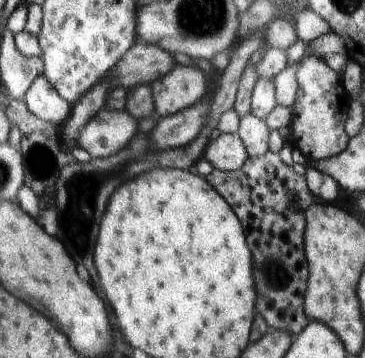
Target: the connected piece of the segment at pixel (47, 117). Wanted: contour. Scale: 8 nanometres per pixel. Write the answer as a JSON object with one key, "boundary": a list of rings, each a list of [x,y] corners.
{"boundary":[[[43,74],[32,82],[23,100],[33,116],[59,127],[65,124],[72,110],[72,106],[56,93]]]}

